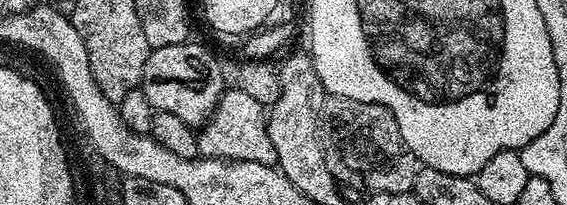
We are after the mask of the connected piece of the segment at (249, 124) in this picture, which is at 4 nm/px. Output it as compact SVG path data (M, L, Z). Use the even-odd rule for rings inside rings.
M227 88L207 123L198 129L199 156L212 160L248 160L275 164L273 142L267 129L265 105L236 88Z

